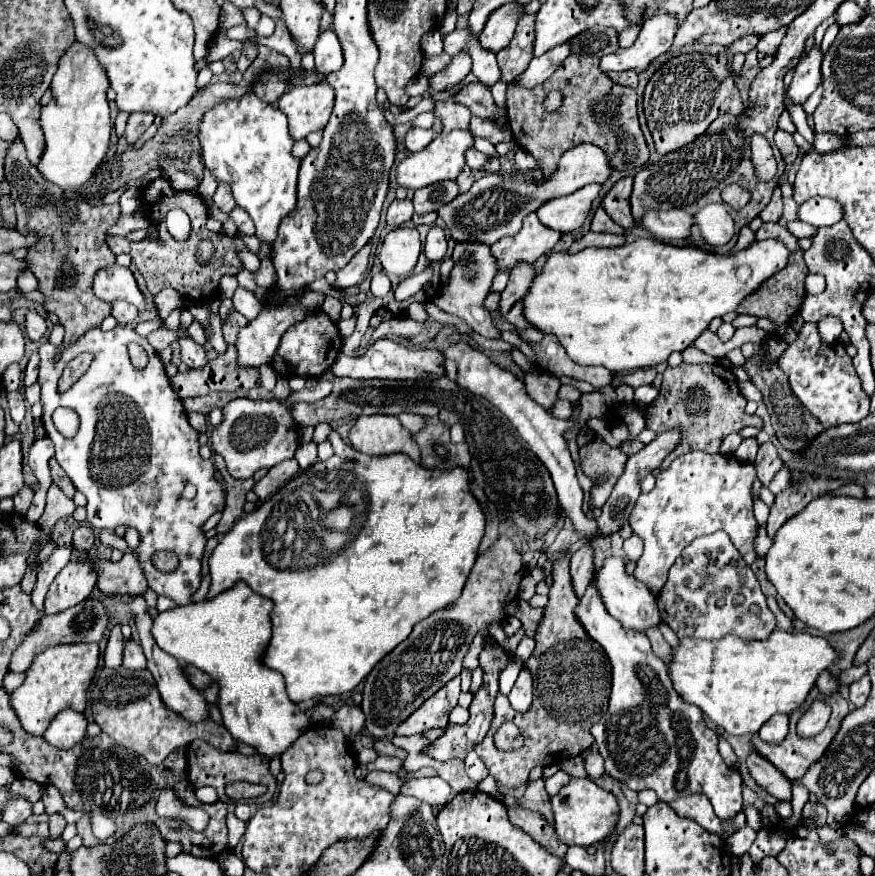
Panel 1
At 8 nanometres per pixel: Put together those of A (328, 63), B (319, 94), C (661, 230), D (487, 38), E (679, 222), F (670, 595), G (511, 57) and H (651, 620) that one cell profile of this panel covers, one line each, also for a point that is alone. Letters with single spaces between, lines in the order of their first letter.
A
B
C E
D
F
G
H

